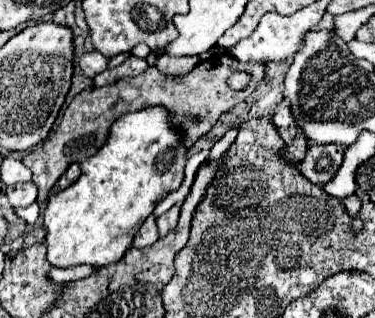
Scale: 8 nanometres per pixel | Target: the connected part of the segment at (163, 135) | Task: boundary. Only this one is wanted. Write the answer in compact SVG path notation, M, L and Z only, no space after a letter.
M157 105L119 117L111 125L103 149L81 161L81 177L49 199L43 215L49 263L53 267L117 263L155 205L183 183L187 155L189 149L183 145L183 137L175 133L167 109Z

